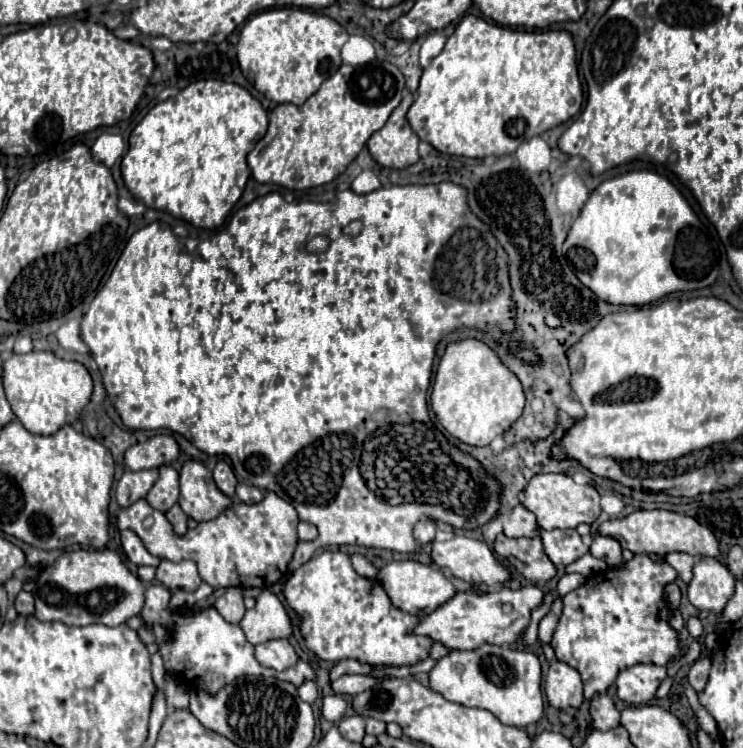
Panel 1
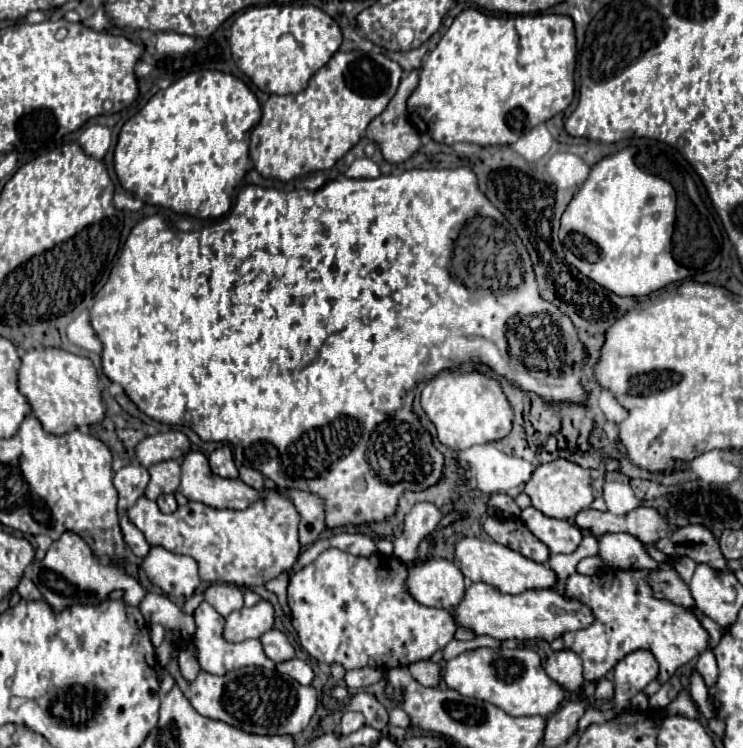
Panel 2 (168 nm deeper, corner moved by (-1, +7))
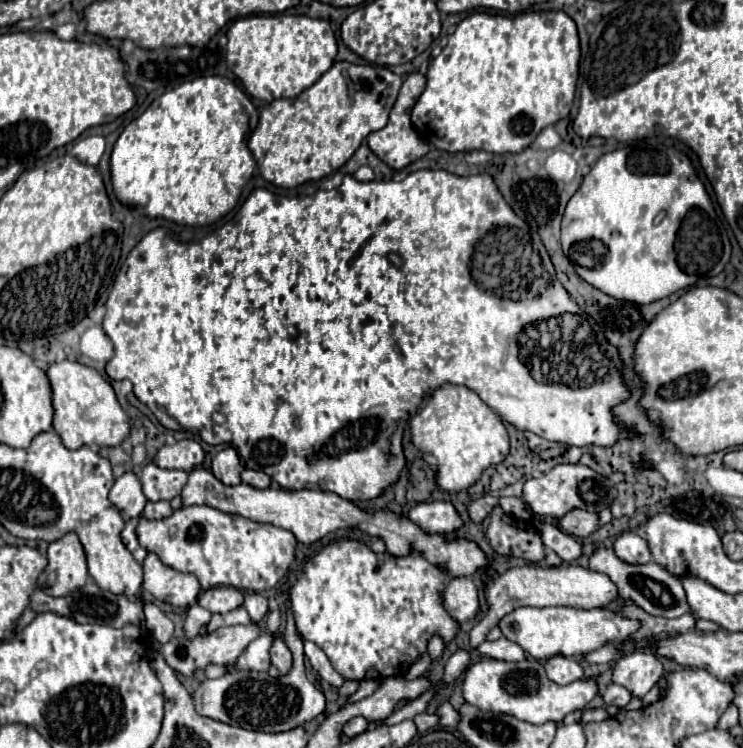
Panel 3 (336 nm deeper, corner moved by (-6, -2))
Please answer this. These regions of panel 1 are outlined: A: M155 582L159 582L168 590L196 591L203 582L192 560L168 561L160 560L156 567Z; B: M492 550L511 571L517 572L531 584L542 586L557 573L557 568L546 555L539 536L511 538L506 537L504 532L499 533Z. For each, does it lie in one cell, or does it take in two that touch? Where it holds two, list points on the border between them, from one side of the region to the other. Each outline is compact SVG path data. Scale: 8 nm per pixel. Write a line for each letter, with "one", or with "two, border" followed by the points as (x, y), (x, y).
A: one
B: one

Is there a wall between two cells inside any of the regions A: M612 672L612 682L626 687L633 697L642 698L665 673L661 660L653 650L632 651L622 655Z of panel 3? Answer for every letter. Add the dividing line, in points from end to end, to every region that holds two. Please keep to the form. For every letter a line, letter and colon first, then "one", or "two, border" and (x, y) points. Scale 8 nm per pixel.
A: one

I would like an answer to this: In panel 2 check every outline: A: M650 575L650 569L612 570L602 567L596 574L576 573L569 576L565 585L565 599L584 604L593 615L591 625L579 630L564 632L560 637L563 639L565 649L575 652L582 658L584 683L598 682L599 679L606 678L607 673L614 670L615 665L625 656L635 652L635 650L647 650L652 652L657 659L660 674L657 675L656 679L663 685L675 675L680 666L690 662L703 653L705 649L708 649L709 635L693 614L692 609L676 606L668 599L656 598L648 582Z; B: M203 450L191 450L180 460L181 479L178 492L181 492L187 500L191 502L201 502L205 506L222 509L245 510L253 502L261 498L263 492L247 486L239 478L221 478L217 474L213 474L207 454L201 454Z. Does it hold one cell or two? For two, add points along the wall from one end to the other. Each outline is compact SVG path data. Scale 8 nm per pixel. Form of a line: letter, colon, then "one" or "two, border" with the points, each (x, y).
A: one
B: one

